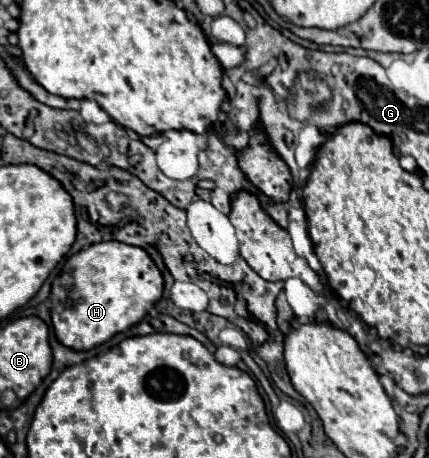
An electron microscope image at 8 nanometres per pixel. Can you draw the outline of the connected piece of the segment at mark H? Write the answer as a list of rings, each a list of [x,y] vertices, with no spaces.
[[[117,240],[91,244],[89,248],[83,248],[81,252],[73,254],[65,262],[63,274],[59,274],[51,284],[51,320],[55,336],[67,348],[91,350],[111,340],[115,334],[125,332],[131,326],[139,324],[147,314],[147,310],[161,298],[161,294],[163,294],[163,276],[143,248],[123,244]]]

